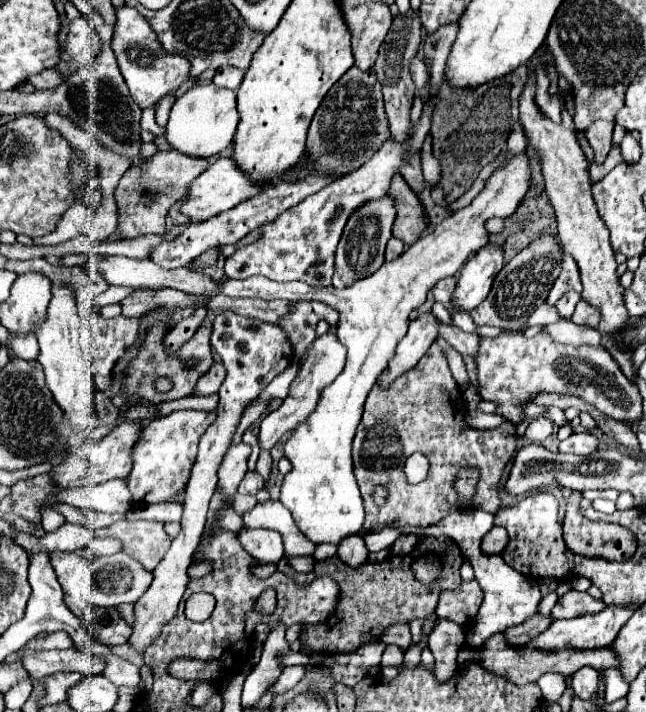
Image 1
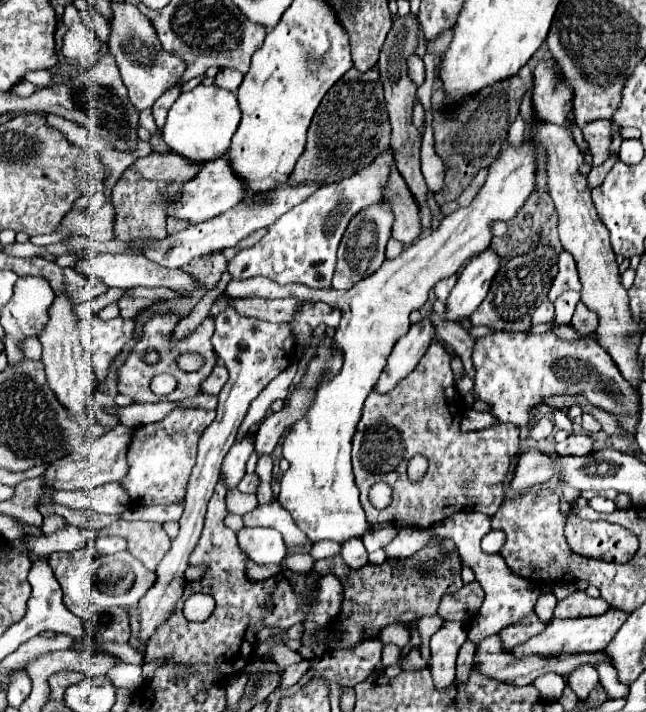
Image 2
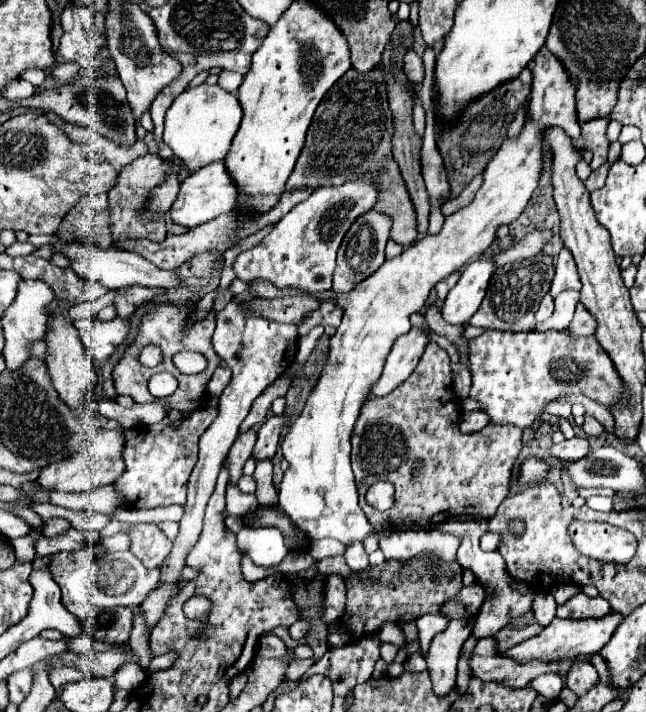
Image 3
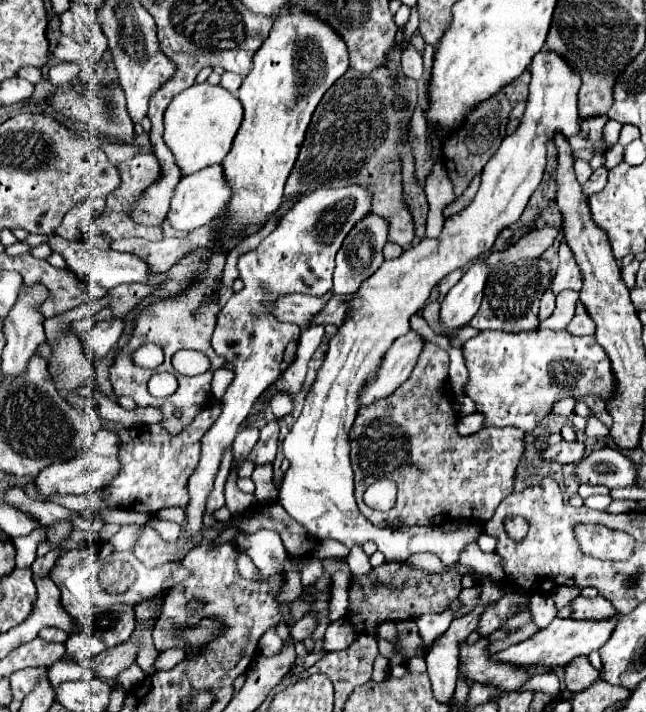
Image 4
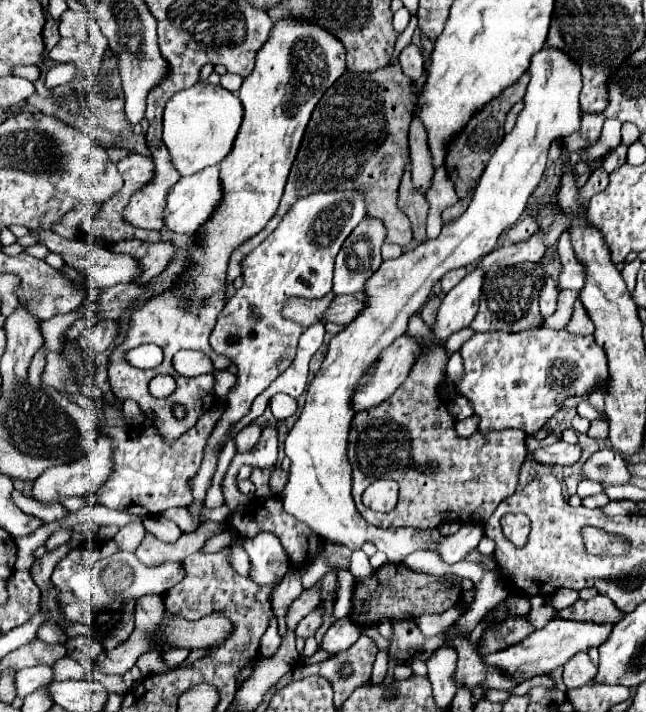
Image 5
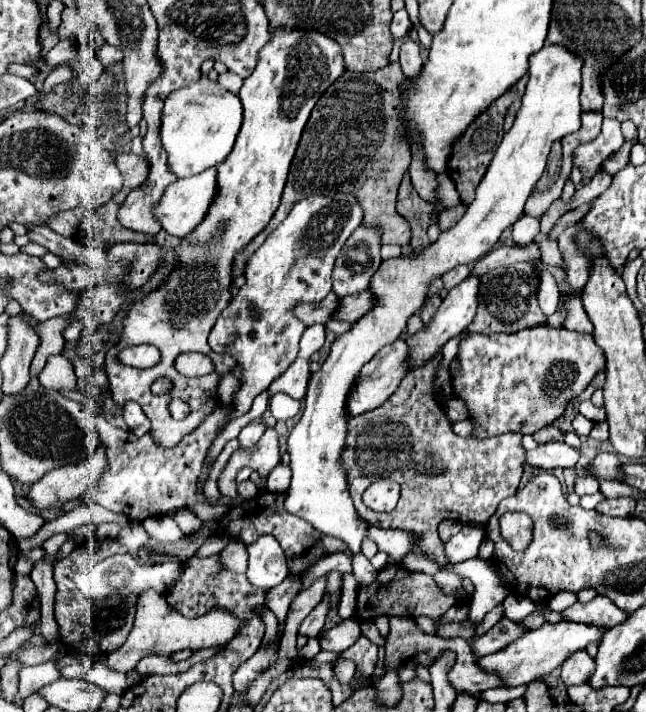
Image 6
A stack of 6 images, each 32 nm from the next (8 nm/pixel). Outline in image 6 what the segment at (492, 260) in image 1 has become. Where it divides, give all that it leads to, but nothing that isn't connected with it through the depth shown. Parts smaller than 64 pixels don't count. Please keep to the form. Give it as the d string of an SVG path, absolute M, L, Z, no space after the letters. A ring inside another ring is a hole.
M470 274L466 280L462 280L456 288L452 288L452 290L444 296L444 300L442 300L438 312L434 314L432 322L430 322L422 332L418 332L418 334L406 338L406 342L410 344L410 368L424 364L424 362L426 362L428 358L432 358L452 336L460 334L462 330L468 328L468 324L472 322L472 318L474 318L474 314L476 314L476 308L478 308L478 288L480 288L480 276L478 276L478 274Z

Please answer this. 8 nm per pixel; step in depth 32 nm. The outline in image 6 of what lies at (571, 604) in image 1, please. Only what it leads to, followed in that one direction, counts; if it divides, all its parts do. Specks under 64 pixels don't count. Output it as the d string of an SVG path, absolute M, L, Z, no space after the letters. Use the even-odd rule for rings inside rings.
M596 596L586 604L582 602L572 604L562 612L562 616L572 622L584 622L594 626L616 626L628 618L628 612L616 608L612 600L608 600L606 596Z

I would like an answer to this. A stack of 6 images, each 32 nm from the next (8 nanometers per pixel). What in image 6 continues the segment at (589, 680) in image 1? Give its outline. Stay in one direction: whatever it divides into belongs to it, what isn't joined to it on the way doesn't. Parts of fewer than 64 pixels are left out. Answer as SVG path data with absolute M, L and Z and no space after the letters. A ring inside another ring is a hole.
M578 650L562 664L562 682L566 686L586 684L588 676L592 676L592 668L596 668L596 664L588 656L588 652L586 650Z

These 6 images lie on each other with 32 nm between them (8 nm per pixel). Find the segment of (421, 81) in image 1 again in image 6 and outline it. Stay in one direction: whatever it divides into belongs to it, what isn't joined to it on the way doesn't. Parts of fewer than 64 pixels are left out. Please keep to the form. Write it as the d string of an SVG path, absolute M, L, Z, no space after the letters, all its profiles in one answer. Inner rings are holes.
M408 40L402 50L400 50L400 66L402 66L402 72L406 78L416 78L418 72L422 70L422 56L420 56L420 48L416 42Z

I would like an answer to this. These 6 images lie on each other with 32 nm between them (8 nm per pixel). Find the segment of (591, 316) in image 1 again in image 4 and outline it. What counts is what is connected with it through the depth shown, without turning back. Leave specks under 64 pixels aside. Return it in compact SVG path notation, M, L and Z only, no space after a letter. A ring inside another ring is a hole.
M576 304L576 314L566 330L576 336L584 336L584 334L594 334L594 328L596 328L596 324L590 318L590 314L586 312L586 308L582 304Z

